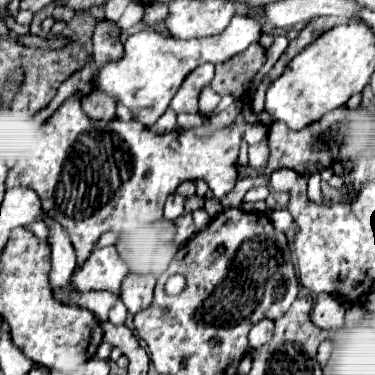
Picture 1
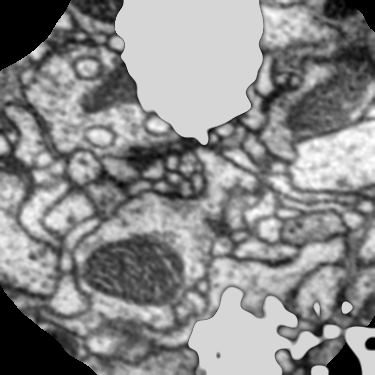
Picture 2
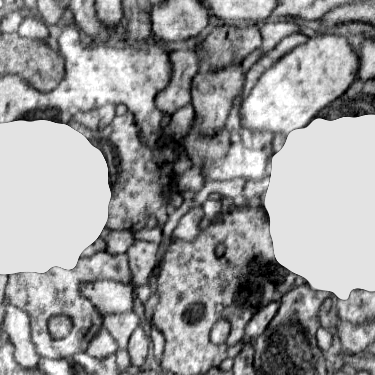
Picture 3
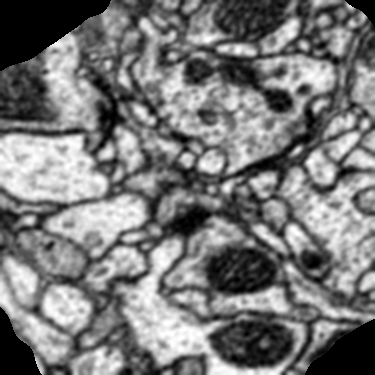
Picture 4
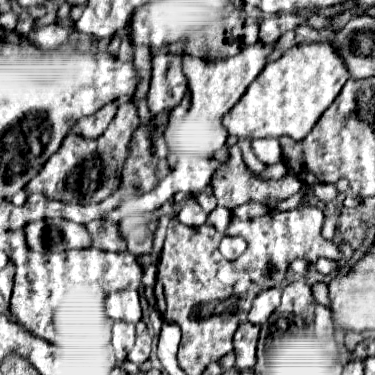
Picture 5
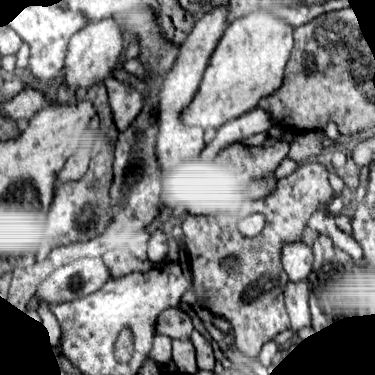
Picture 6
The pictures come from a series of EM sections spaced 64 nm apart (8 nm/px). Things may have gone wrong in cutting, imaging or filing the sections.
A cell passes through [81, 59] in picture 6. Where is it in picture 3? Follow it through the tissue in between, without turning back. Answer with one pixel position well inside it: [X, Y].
[180, 17]

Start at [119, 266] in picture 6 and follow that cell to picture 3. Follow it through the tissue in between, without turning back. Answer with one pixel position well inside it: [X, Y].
[118, 242]

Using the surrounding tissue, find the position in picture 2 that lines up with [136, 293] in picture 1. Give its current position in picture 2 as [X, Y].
[72, 161]

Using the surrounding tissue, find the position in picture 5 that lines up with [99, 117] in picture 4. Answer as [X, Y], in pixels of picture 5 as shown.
[298, 164]

